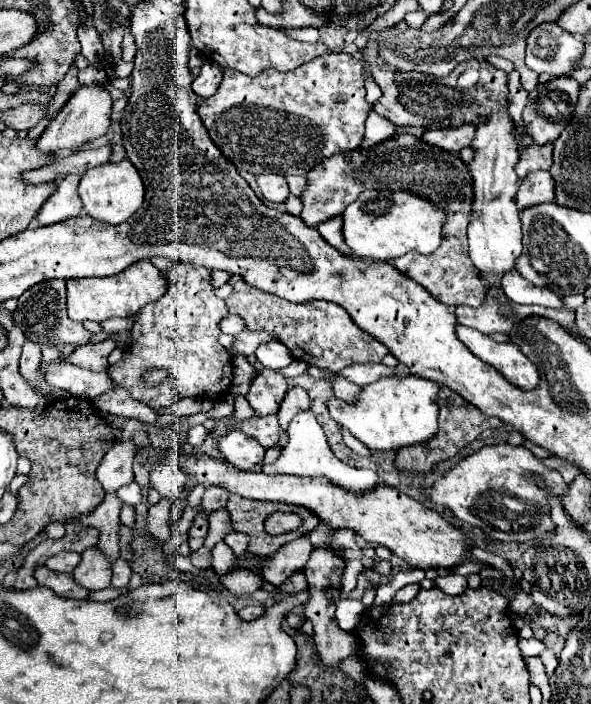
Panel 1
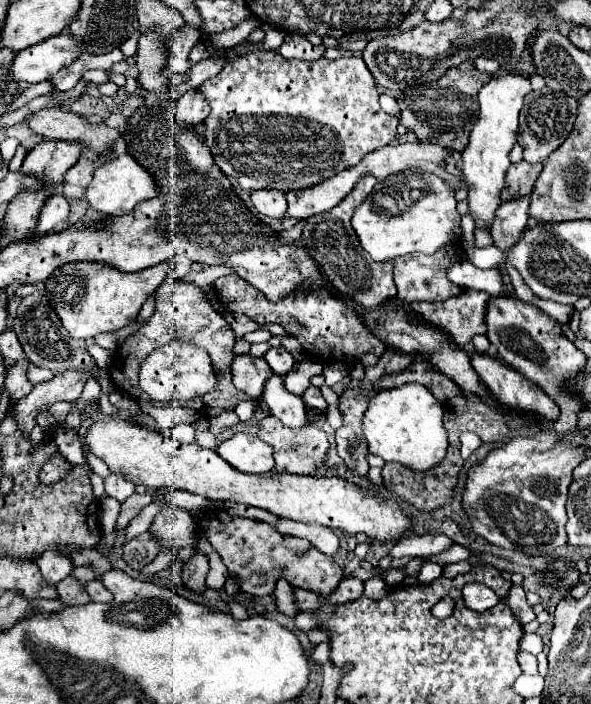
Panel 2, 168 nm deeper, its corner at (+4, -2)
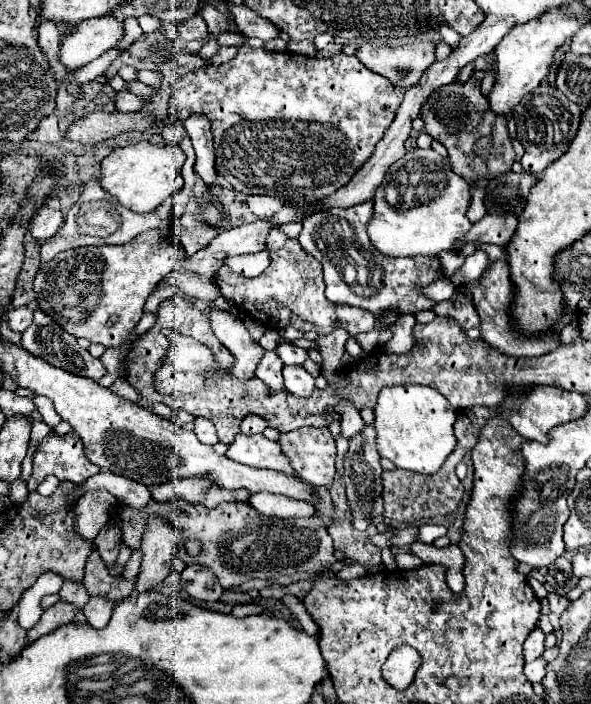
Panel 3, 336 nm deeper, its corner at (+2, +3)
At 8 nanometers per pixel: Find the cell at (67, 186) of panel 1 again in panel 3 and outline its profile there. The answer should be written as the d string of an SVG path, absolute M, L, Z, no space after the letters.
M42 206L36 212L36 216L34 216L32 224L30 224L30 236L44 242L44 240L52 238L58 232L62 222L64 222L64 218L62 218L60 208L56 208L56 206Z

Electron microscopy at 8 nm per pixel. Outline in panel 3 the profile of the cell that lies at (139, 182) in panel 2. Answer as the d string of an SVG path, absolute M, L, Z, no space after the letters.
M144 140L124 148L116 148L100 164L102 168L100 186L132 212L148 214L154 212L162 202L166 202L184 186L182 178L184 160L186 156L180 146L160 146Z

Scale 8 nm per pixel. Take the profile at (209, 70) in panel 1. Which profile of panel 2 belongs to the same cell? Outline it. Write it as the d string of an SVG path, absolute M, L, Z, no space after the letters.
M192 89L188 93L184 93L184 97L178 101L178 125L180 127L188 127L188 129L202 129L206 117L208 117L210 105L208 101L202 97L202 93L198 89Z

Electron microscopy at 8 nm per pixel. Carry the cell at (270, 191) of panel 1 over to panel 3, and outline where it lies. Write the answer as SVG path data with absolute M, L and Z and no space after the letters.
M248 196L248 206L258 218L268 220L282 208L282 200L274 196Z

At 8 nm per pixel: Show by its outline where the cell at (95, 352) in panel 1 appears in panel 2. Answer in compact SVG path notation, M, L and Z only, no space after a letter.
M68 369L68 373L60 373L46 383L38 383L24 399L12 405L18 431L30 435L30 431L34 429L34 417L42 409L50 409L50 405L54 405L56 401L76 401L82 395L84 383L88 379L90 377L84 377L84 373L72 373L72 369Z

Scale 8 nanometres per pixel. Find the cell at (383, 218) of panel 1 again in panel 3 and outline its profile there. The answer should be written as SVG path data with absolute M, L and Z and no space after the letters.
M414 148L402 156L402 160L394 162L384 182L378 186L374 194L374 214L368 224L368 238L376 246L378 252L386 256L438 256L442 250L454 248L462 236L470 230L470 222L466 218L466 208L470 206L470 184L452 172L448 162L438 156L434 150Z

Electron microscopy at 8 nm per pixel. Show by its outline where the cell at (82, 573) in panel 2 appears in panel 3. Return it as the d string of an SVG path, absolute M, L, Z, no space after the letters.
M64 580L60 598L74 604L76 608L84 608L84 604L88 602L88 592L86 592L84 584L74 584L74 580Z

